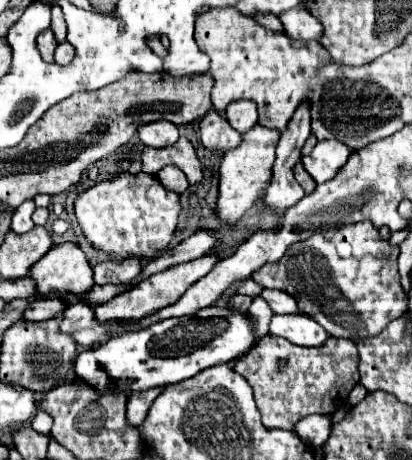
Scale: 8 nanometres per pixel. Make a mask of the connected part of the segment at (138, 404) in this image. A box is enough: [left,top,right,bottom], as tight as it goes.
[126,389,164,425]

